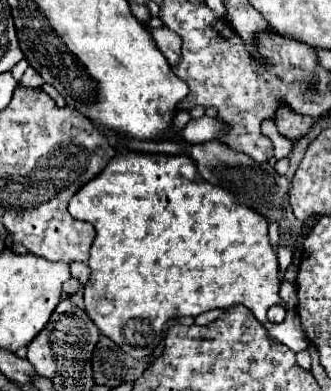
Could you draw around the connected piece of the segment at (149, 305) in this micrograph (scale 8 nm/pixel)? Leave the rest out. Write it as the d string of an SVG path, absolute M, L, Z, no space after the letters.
M118 153L112 158L112 162L108 162L104 172L100 172L94 180L90 180L86 186L82 186L76 192L76 196L72 196L68 210L74 218L86 220L86 222L94 224L94 228L96 228L96 238L94 238L94 244L90 250L90 260L88 260L88 266L92 268L90 284L88 284L90 290L84 290L86 314L92 318L92 322L100 328L100 332L104 336L112 338L132 358L146 358L154 352L154 348L160 344L162 328L172 316L192 316L194 318L194 316L208 312L208 310L214 310L214 308L228 308L232 304L244 304L244 306L248 306L248 310L252 310L252 314L260 322L266 324L268 322L266 320L268 308L270 306L284 306L282 298L278 296L278 290L280 290L278 258L276 258L276 250L272 248L272 244L268 240L266 218L262 214L256 214L254 210L248 210L246 206L240 206L236 202L236 198L232 198L232 194L228 194L224 188L218 188L218 186L212 186L210 182L204 182L200 178L200 174L196 174L196 164L190 158L186 158L184 154Z

